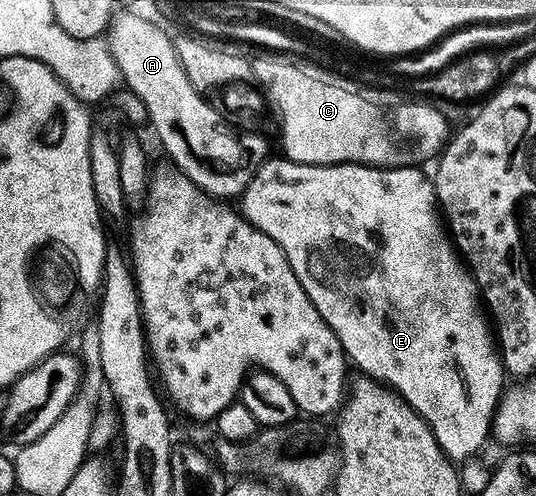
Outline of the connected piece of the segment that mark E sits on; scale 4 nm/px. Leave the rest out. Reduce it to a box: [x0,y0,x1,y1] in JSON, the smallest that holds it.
[238,155,506,463]

